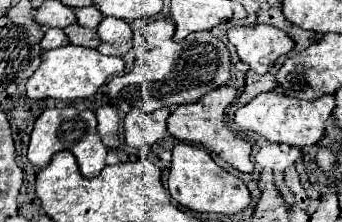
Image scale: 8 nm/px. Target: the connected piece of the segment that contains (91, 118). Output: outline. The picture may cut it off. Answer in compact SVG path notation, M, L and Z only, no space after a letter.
M65 107L65 109L45 109L41 113L41 117L35 121L33 133L31 133L31 141L29 141L29 151L27 157L33 165L37 167L45 167L49 165L51 157L59 151L71 151L81 167L81 173L85 177L97 177L103 167L105 167L105 157L107 157L107 145L103 145L101 135L97 133L97 121L95 121L95 113L85 109L79 111L75 107Z

